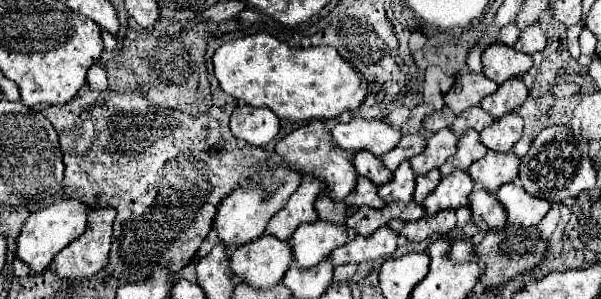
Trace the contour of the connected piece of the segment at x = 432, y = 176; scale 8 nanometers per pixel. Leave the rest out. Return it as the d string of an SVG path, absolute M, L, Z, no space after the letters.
M430 170L428 174L422 174L416 178L416 190L414 190L414 200L424 202L424 198L438 186L440 182L440 170Z

